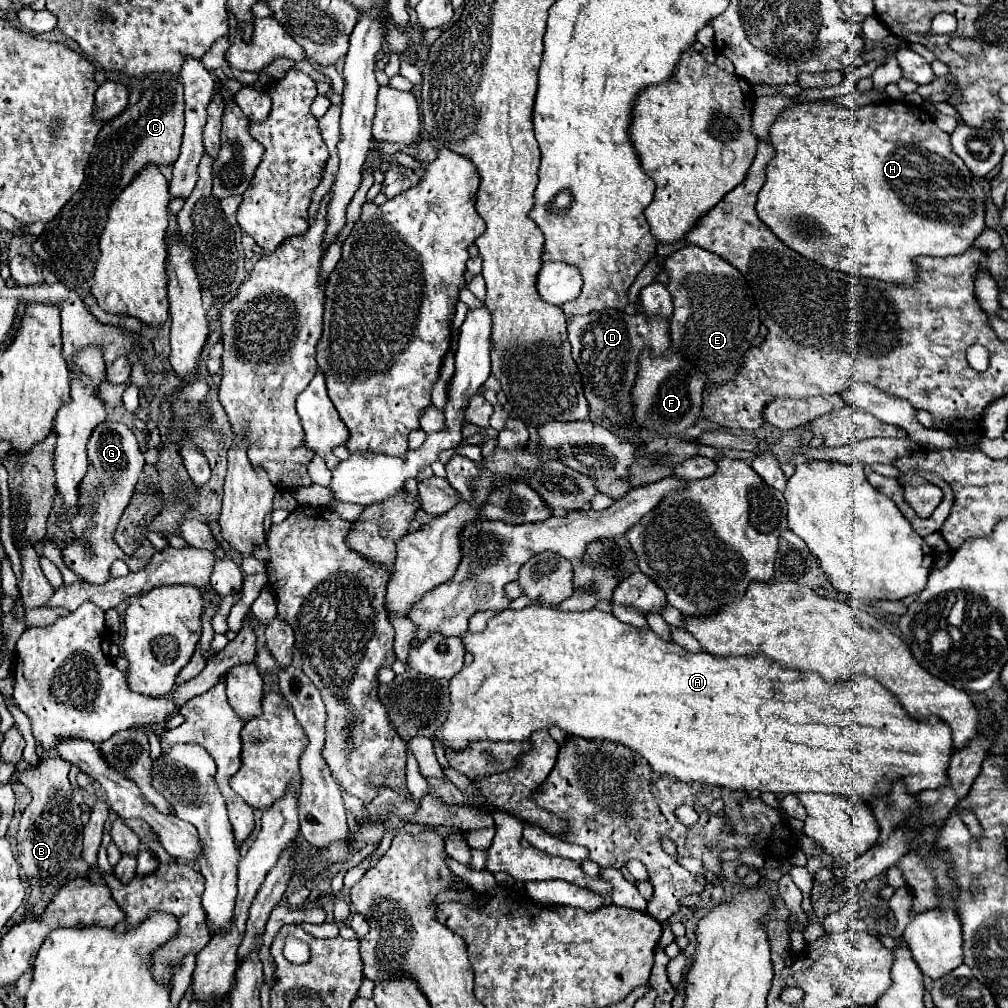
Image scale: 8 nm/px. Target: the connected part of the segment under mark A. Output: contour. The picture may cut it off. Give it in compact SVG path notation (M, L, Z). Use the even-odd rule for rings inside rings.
M530 605L520 611L516 609L504 609L498 611L490 621L488 627L482 633L466 631L462 635L464 649L472 655L472 663L464 665L458 675L450 679L450 709L448 719L436 729L434 737L440 741L442 749L450 751L464 751L474 741L530 741L530 735L534 731L550 729L552 725L560 727L568 735L578 735L588 741L614 741L620 743L636 753L640 753L650 767L656 773L674 775L680 781L686 783L708 783L716 787L726 789L740 789L740 791L772 791L776 795L782 793L802 793L802 791L814 791L814 793L836 793L844 795L854 801L868 803L872 797L880 793L888 793L888 785L896 777L904 777L908 793L916 795L924 789L936 789L940 785L946 785L946 769L952 757L952 739L950 739L950 727L942 723L940 719L932 717L928 721L916 721L912 719L902 705L884 689L878 681L872 677L854 677L844 683L826 683L816 673L800 673L800 671L788 671L772 663L770 659L764 659L762 655L750 655L750 657L714 657L710 653L690 653L682 649L676 643L668 643L660 639L654 631L642 631L628 623L618 621L612 613L604 613L598 609L590 611L560 611L552 607L540 607Z

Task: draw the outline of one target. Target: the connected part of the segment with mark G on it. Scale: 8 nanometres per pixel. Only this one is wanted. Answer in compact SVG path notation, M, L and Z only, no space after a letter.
M100 423L88 441L88 473L80 483L78 515L72 519L72 529L76 533L74 543L70 543L62 555L66 567L84 577L88 583L104 583L110 579L110 565L116 559L124 559L124 553L114 543L112 533L124 513L126 505L134 495L134 487L144 467L144 455L136 441L134 431L124 423Z

